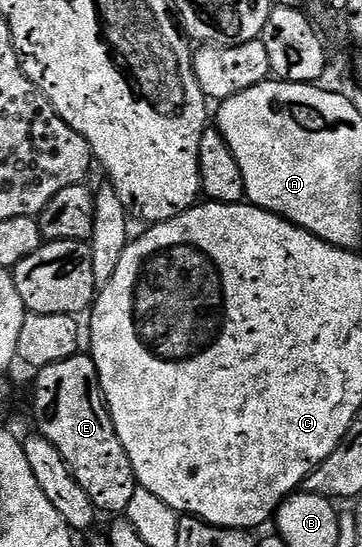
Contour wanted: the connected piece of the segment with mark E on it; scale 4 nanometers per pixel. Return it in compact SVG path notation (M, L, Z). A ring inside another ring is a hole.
M76 355L61 363L46 365L34 376L34 428L57 447L69 471L73 471L73 479L85 487L85 495L89 495L100 514L126 514L135 500L135 472L121 439L117 439L94 359L89 355Z

